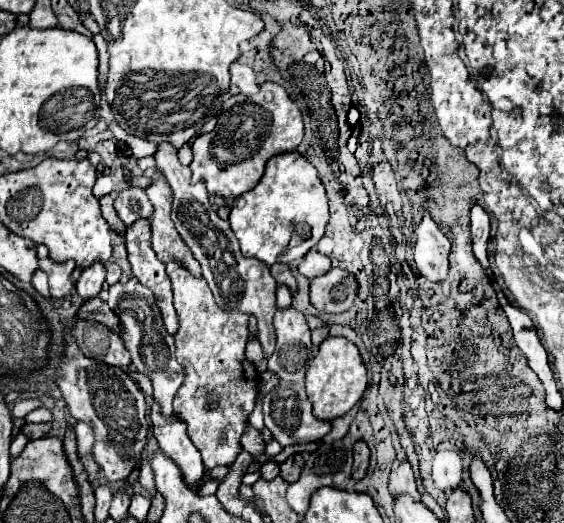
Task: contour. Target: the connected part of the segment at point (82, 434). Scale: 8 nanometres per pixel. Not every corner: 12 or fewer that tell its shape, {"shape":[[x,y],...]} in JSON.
{"shape":[[82,424],[74,426],[78,440],[78,454],[92,450],[92,428]]}

